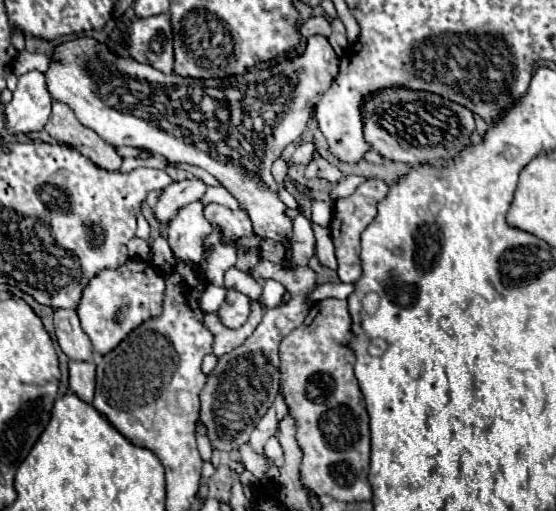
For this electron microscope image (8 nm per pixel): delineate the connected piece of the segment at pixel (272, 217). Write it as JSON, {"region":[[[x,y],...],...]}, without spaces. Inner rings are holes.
{"region":[[[323,35],[309,37],[305,51],[297,57],[225,81],[195,81],[175,73],[165,75],[151,65],[117,55],[93,37],[59,43],[49,57],[49,69],[45,71],[47,91],[53,99],[67,103],[81,125],[95,131],[113,147],[145,147],[173,163],[205,169],[241,203],[259,237],[281,243],[291,239],[293,221],[287,215],[287,205],[277,195],[279,187],[271,175],[271,163],[289,143],[303,135],[315,103],[337,77],[339,57]],[[215,89],[225,97],[229,119],[219,125],[207,125],[197,115],[205,91]],[[207,127],[217,133],[205,133],[209,131]]]}

